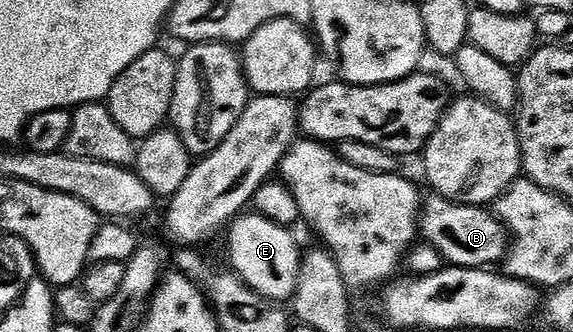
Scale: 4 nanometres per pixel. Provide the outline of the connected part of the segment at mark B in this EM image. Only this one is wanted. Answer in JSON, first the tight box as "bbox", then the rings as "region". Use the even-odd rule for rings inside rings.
{"bbox":[420,196,508,268],"region":[[[430,196],[425,199],[420,215],[420,234],[429,245],[438,250],[443,263],[464,268],[494,268],[505,259],[508,249],[508,231],[506,225],[498,221],[497,213],[481,206],[465,206],[459,202],[449,202],[447,198]]]}

